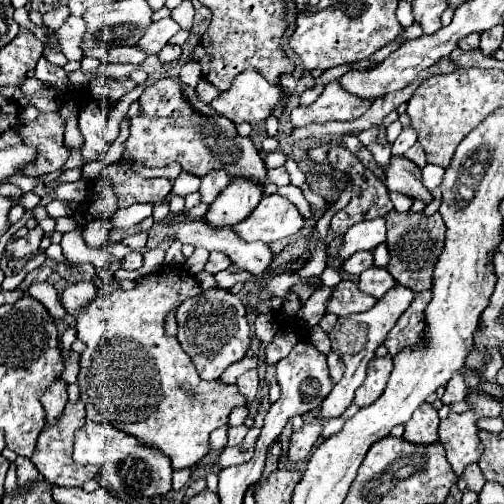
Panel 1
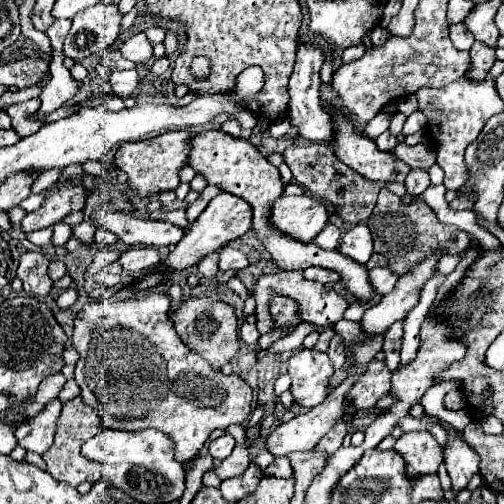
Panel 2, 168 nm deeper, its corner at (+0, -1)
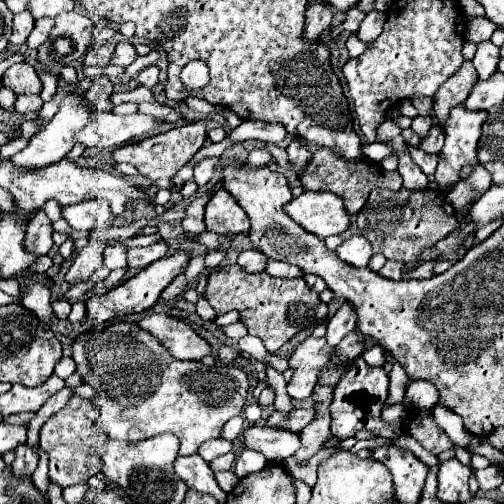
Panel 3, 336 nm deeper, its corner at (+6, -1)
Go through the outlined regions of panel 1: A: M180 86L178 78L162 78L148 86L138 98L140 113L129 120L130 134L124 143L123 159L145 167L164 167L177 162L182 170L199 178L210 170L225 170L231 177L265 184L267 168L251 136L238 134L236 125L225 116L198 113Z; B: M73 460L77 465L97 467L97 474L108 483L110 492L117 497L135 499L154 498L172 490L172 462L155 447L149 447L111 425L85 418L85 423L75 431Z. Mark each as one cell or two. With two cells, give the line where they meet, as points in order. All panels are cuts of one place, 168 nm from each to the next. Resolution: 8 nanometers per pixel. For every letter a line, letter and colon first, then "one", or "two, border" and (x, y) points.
A: one
B: one

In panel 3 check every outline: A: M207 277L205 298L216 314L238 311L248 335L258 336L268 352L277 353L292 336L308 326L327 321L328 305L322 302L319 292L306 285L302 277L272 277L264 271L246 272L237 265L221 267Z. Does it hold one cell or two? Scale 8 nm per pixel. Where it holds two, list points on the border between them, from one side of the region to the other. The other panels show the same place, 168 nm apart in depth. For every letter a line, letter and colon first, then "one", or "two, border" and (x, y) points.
A: one

